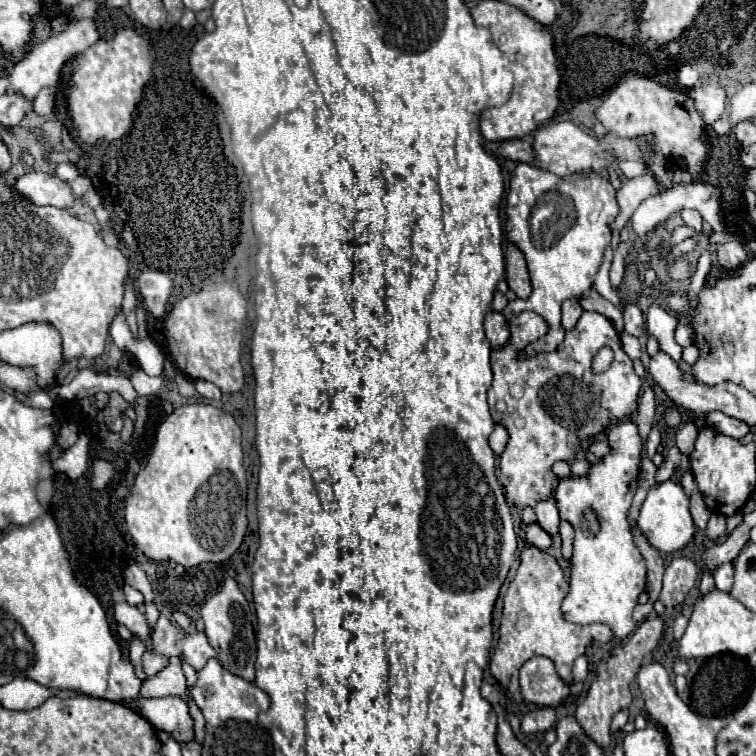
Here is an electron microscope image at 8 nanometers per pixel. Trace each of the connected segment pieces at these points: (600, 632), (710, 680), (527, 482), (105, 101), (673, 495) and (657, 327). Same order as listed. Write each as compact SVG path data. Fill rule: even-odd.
M538 523L525 526L526 547L519 552L519 568L507 588L503 598L503 618L499 626L499 642L489 660L493 678L507 688L517 702L523 702L519 688L519 668L525 660L533 656L547 656L555 662L559 676L567 682L571 678L573 662L585 654L585 648L591 640L611 640L613 632L607 624L587 624L579 626L567 622L561 616L561 602L569 592L569 580L565 580L557 560L547 552L552 547L552 537Z
M729 652L717 654L717 656L705 660L703 666L699 668L699 672L691 684L689 706L693 708L693 712L697 712L701 716L731 716L747 702L753 682L755 682L755 674L745 658L729 654Z
M521 312L509 320L509 326L511 344L491 352L493 384L489 388L489 408L495 424L505 426L511 436L499 462L507 500L517 508L525 508L551 496L557 484L557 476L551 472L553 462L569 462L589 436L615 420L631 418L637 410L641 378L633 372L633 362L623 352L617 330L597 312L585 312L579 324L567 330L559 350L535 356L527 356L525 346L547 332L545 320L535 312ZM601 346L611 346L615 358L609 370L593 374L591 360Z
M125 28L113 40L99 40L75 60L67 62L63 72L71 78L67 90L69 114L83 142L117 140L131 128L131 114L143 96L143 88L151 78L151 56L147 42L133 30Z
M667 480L663 484L659 484L657 488L649 490L637 520L639 520L639 528L641 528L643 536L649 540L649 544L665 554L685 548L693 540L693 534L695 534L695 524L689 514L689 500L687 500L681 484L675 480Z
M653 304L647 312L647 332L649 336L655 336L661 344L661 350L665 350L673 360L683 358L683 348L673 340L673 332L677 326L677 318L669 314L659 304Z

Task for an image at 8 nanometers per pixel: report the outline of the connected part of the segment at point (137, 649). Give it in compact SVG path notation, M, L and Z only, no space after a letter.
M131 636L131 640L129 640L129 659L135 666L135 674L142 681L146 680L141 663L143 652L145 652L145 642L141 638L137 638L137 636Z

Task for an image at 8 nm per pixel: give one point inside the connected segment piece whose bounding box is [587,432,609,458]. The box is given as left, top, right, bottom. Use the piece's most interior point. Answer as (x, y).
(600, 447)

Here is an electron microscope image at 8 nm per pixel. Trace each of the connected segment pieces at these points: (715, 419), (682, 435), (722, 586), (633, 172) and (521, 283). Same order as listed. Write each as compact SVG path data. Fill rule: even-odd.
M711 412L711 416L707 416L707 422L717 432L721 432L725 436L731 436L731 438L741 438L741 436L751 432L751 426L747 426L741 420L735 420L735 418L731 418L723 412Z
M685 422L683 428L679 428L679 432L675 432L675 444L681 450L681 454L691 454L693 446L695 446L695 438L697 438L699 430L695 428L693 422Z
M727 562L727 564L721 564L715 568L713 572L713 578L715 578L715 586L723 592L729 592L731 590L731 584L733 584L733 564Z
M617 160L617 163L627 178L640 176L646 170L646 165L637 161Z
M507 244L505 262L507 262L505 280L507 280L509 288L517 294L517 298L527 300L529 294L531 294L531 280L529 280L525 258L523 258L521 250L515 244Z

